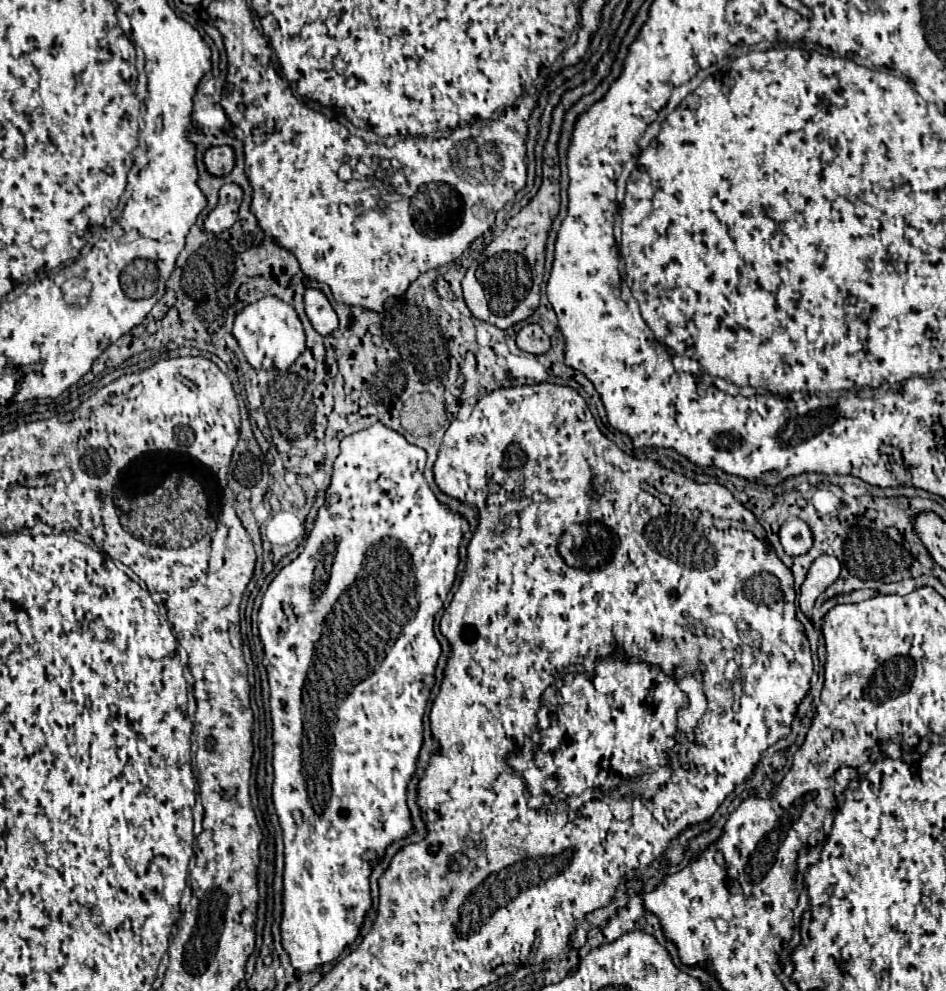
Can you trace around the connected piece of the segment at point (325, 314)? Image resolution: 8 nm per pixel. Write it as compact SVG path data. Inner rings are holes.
M319 289L305 291L305 313L307 313L313 329L323 337L333 333L339 325L331 303L327 301L327 297Z

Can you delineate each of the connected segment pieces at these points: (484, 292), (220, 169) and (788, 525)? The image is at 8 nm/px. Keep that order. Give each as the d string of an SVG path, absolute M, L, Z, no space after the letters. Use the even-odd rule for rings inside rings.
M531 199L531 203L507 223L507 229L487 245L481 257L471 263L463 279L463 297L471 313L499 329L509 329L525 321L539 307L539 287L543 281L545 245L551 221L537 217L533 207L537 207L537 203Z
M223 145L223 147L209 147L203 155L203 163L207 167L207 171L215 177L225 177L233 165L235 165L235 155L233 149Z
M801 519L785 521L779 529L779 539L789 557L805 555L813 545L813 533L811 533L809 525Z

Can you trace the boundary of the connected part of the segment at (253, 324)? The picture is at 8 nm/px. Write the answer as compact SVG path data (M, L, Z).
M273 295L247 305L235 315L233 337L237 339L245 359L255 370L267 370L272 367L287 369L305 351L305 333L295 309Z

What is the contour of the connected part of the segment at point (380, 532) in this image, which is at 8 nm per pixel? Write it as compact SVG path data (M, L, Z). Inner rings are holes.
M375 423L367 429L351 433L341 441L341 453L333 463L333 477L325 495L325 505L319 507L315 527L307 537L303 553L283 567L267 587L261 609L257 615L259 637L265 647L267 677L271 687L271 719L273 719L273 803L283 829L285 845L285 871L283 871L283 919L281 919L281 945L287 951L291 965L301 973L311 973L327 961L335 961L347 945L355 941L359 929L371 909L369 877L373 865L377 865L389 843L405 839L413 831L411 813L407 807L407 785L415 775L417 757L423 747L423 713L429 693L435 685L435 667L441 655L441 645L433 633L433 621L443 607L445 597L455 581L459 565L459 545L463 533L469 529L469 521L439 503L429 489L423 469L427 453L411 445L401 433L389 429L383 423ZM339 601L339 613L333 613L333 605Z

